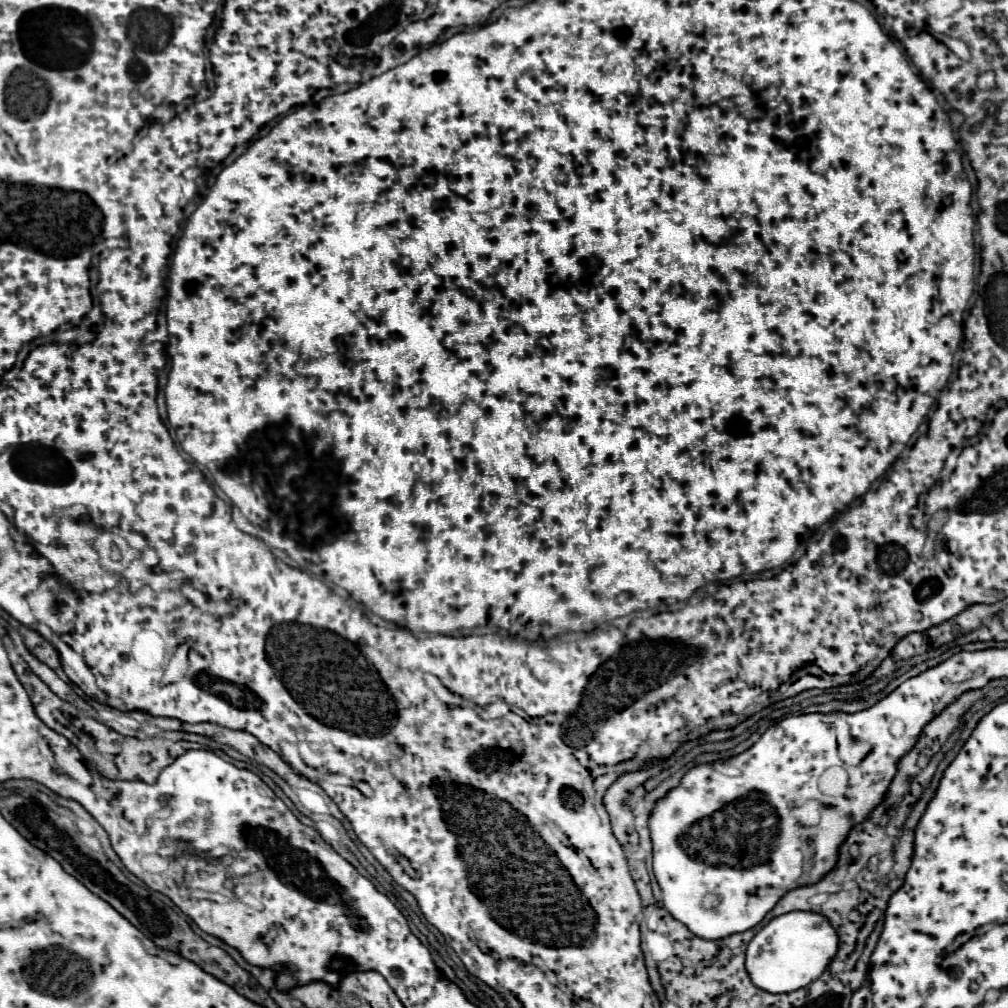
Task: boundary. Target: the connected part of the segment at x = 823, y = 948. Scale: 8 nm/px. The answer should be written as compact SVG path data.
M788 912L772 918L748 944L746 970L754 986L784 994L812 984L838 952L838 932L830 920L818 912Z

